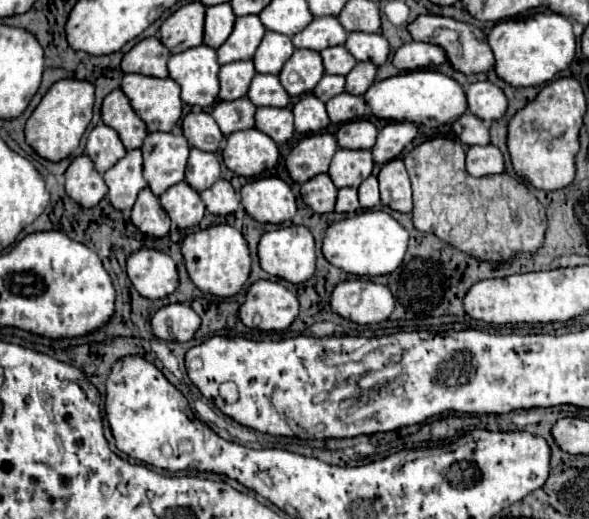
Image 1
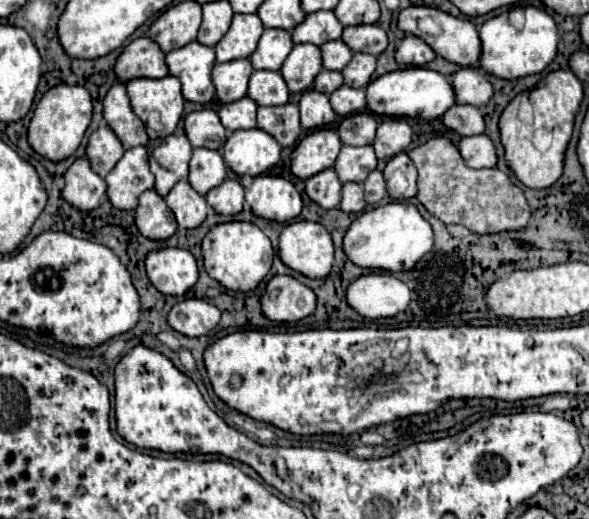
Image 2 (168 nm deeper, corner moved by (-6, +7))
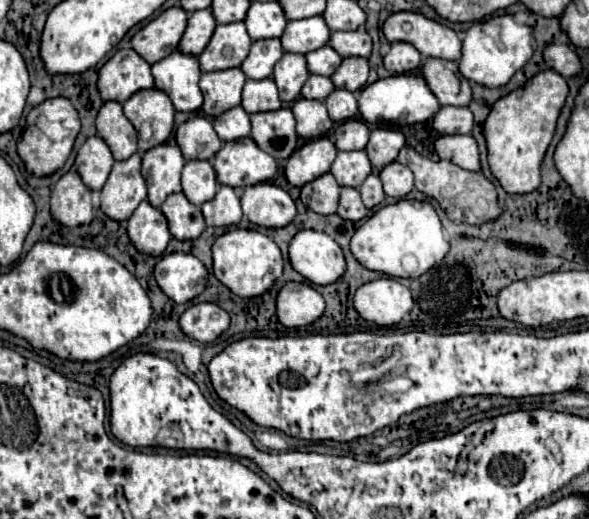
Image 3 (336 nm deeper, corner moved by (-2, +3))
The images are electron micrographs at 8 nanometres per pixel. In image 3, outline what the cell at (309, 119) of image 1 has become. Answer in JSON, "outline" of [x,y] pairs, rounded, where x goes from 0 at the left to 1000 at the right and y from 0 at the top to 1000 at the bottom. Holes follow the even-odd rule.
{"outline":[[[508,189],[508,193],[501,193],[494,212],[497,212],[497,224],[504,231],[504,258],[518,270],[545,266],[565,243],[552,200],[542,193]]]}

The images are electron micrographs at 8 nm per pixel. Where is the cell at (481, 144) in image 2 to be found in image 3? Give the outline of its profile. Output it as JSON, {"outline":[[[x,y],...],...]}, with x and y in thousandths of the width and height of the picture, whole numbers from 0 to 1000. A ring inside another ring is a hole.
{"outline":[[[749,262],[739,270],[739,293],[749,308],[762,308],[789,328],[813,328],[813,285],[803,262]]]}

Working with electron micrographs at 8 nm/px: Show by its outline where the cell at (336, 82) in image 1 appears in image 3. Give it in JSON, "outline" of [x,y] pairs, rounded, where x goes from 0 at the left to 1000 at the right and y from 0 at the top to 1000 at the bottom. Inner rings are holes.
{"outline":[[[528,143],[511,170],[511,185],[514,189],[531,189],[531,193],[552,193],[565,173],[569,173],[569,166],[562,162],[562,150]]]}

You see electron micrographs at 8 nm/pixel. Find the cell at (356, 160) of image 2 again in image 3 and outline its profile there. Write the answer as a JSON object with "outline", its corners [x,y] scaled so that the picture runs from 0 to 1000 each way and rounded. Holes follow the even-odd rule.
{"outline":[[[616,289],[613,293],[576,293],[562,320],[562,335],[576,351],[576,358],[610,362],[616,347],[630,335],[630,312]]]}

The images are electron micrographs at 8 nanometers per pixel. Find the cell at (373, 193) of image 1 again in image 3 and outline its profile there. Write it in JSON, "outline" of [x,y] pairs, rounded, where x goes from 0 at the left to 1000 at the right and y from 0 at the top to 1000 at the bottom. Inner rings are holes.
{"outline":[[[637,335],[623,339],[623,347],[613,355],[610,370],[613,370],[616,393],[620,393],[623,401],[637,401],[637,397],[643,397],[643,393],[654,385],[654,370],[650,370],[647,347],[643,347],[643,339],[637,339]]]}

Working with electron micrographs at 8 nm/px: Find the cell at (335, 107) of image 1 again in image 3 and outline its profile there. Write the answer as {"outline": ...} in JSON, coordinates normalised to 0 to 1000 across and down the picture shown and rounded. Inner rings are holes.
{"outline":[[[565,173],[562,185],[552,193],[555,216],[565,235],[582,235],[593,227],[603,227],[610,208],[606,208],[606,189],[593,173]]]}

